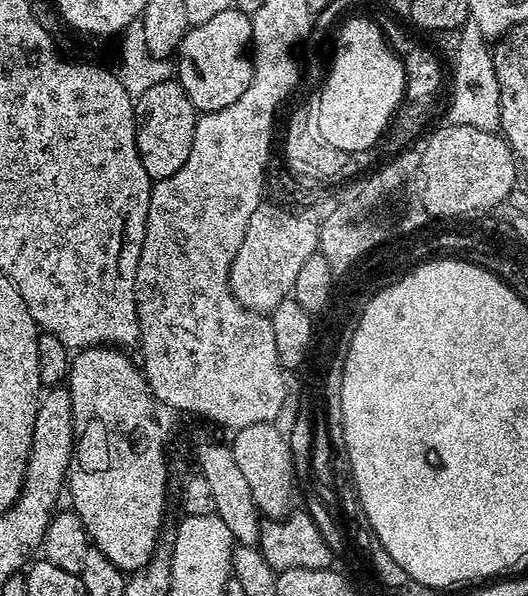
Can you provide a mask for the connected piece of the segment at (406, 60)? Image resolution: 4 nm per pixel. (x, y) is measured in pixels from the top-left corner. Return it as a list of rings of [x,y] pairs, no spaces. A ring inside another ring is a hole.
[[[387,19],[385,21],[382,20],[381,26],[383,35],[395,50],[395,54],[399,56],[405,80],[403,99],[399,102],[399,107],[395,114],[391,116],[390,124],[385,132],[385,143],[392,147],[392,152],[399,153],[411,147],[412,143],[436,122],[436,120],[434,121],[435,114],[439,110],[441,112],[444,110],[443,67],[439,64],[438,57],[425,44],[411,39],[410,33],[401,24]]]

